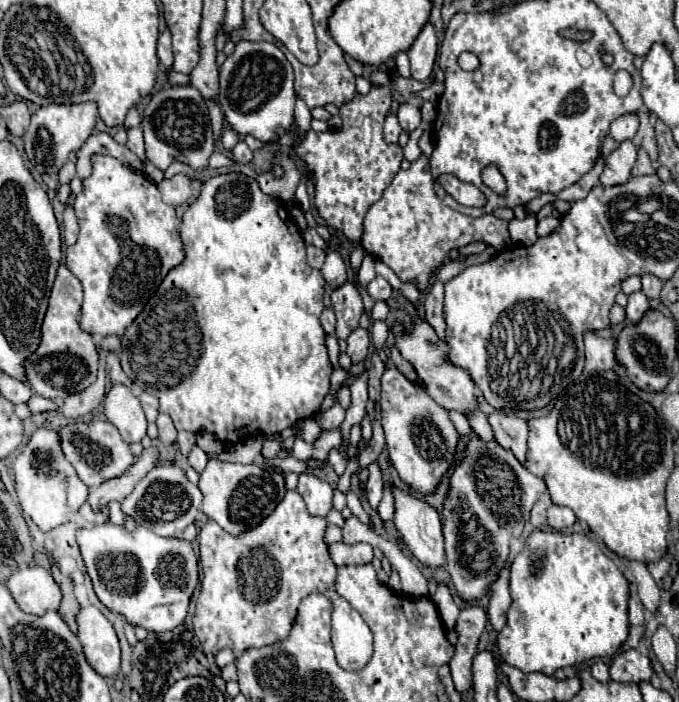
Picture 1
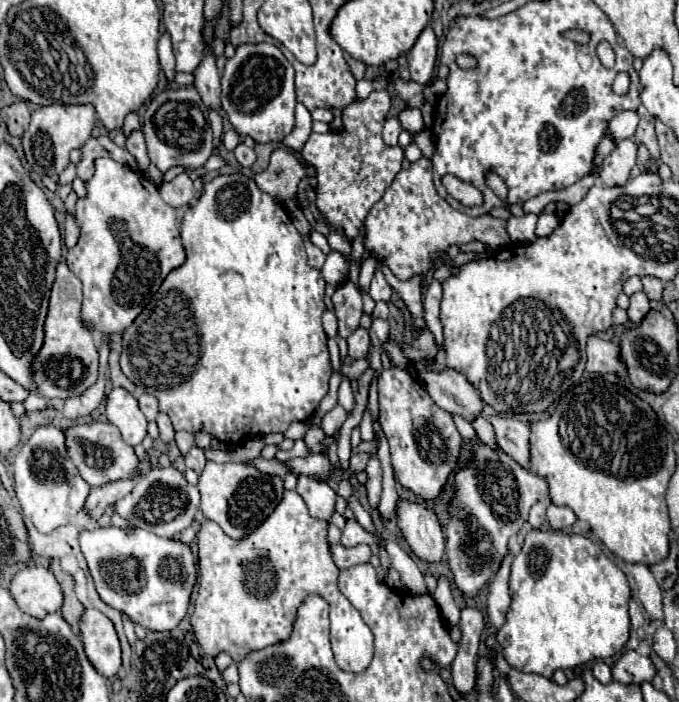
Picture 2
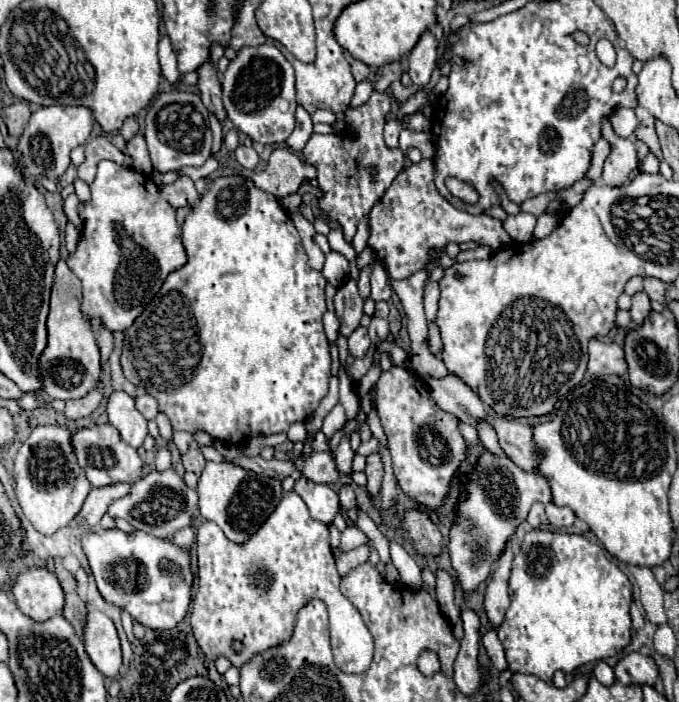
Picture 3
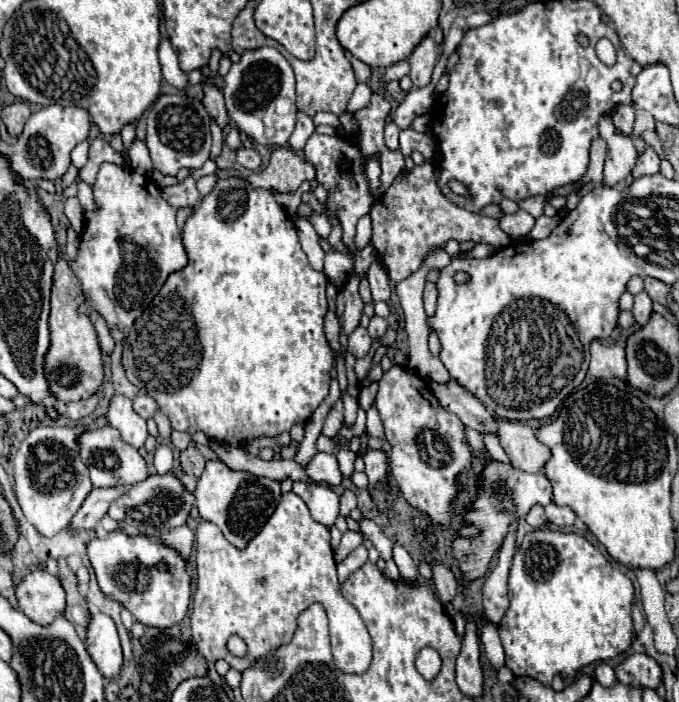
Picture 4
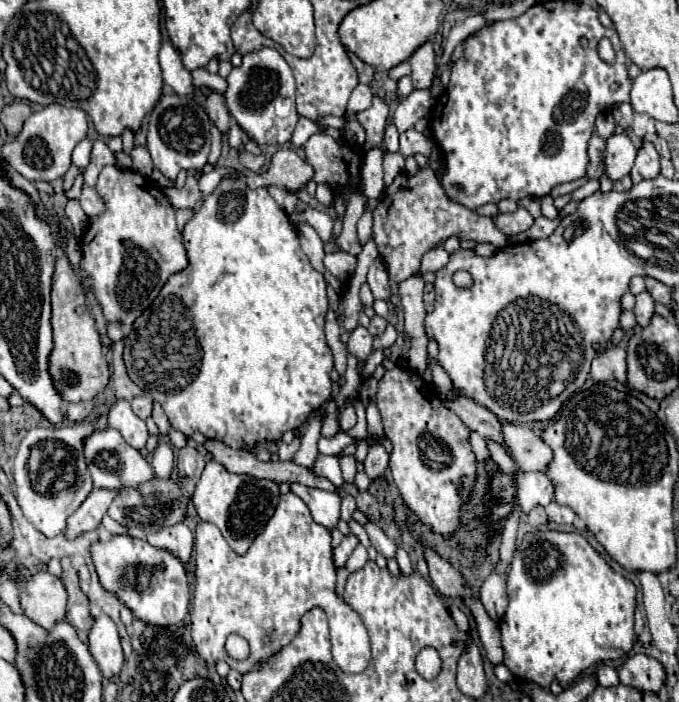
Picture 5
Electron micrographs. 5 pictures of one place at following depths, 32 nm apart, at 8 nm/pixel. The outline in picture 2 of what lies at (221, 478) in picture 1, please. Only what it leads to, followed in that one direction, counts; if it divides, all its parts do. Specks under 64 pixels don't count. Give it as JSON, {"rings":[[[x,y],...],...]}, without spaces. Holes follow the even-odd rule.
{"rings":[[[206,462],[204,472],[200,474],[198,480],[198,490],[200,490],[200,510],[202,514],[216,522],[230,538],[242,540],[258,524],[262,524],[278,506],[282,500],[282,480],[278,476],[264,476],[256,472],[256,468],[246,466],[246,464],[216,464],[216,462]]]}

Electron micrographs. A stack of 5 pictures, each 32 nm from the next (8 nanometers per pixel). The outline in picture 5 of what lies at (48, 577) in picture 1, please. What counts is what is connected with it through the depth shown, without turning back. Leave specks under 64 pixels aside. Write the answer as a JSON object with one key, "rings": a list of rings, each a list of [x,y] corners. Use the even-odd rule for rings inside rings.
{"rings":[[[50,572],[30,576],[20,592],[24,614],[44,630],[52,630],[56,622],[66,618],[66,600],[68,592],[62,580]]]}

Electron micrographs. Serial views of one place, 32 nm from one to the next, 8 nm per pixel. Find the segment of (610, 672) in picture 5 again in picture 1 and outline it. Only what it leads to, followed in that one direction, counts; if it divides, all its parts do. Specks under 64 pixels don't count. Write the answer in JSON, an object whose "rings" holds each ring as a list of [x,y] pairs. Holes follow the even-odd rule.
{"rings":[[[596,660],[594,664],[592,664],[592,676],[596,678],[596,680],[600,680],[600,682],[608,682],[610,680],[610,672],[608,672],[608,666],[602,662],[602,660]]]}

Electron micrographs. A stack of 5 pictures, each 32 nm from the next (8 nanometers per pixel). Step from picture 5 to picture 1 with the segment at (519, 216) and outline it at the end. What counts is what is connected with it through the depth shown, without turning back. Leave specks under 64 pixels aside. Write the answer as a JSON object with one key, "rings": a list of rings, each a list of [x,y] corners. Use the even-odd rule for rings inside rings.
{"rings":[[[526,214],[524,220],[512,218],[508,230],[510,230],[510,238],[512,238],[514,244],[528,246],[528,244],[534,244],[538,240],[538,236],[536,236],[536,216],[534,214]]]}

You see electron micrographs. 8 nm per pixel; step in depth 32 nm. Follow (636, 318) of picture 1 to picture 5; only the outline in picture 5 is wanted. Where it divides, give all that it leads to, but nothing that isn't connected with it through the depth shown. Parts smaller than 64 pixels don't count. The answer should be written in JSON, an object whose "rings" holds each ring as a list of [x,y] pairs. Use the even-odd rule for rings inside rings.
{"rings":[[[642,292],[636,296],[636,306],[634,306],[634,314],[638,318],[638,324],[644,328],[650,324],[650,318],[654,316],[654,300],[648,292]]]}

